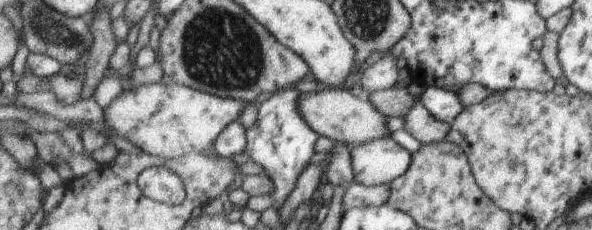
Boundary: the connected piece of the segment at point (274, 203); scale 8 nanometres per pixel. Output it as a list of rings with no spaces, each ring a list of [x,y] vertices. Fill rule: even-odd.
[[[286,88],[267,96],[259,102],[259,114],[256,116],[256,124],[248,128],[246,136],[248,146],[244,154],[263,168],[276,185],[271,195],[252,196],[245,208],[254,212],[264,212],[270,206],[277,208],[286,202],[290,192],[296,188],[296,180],[302,174],[302,170],[308,166],[310,158],[314,156],[316,142],[320,134],[309,125],[301,111],[301,99],[303,92],[293,88]]]

